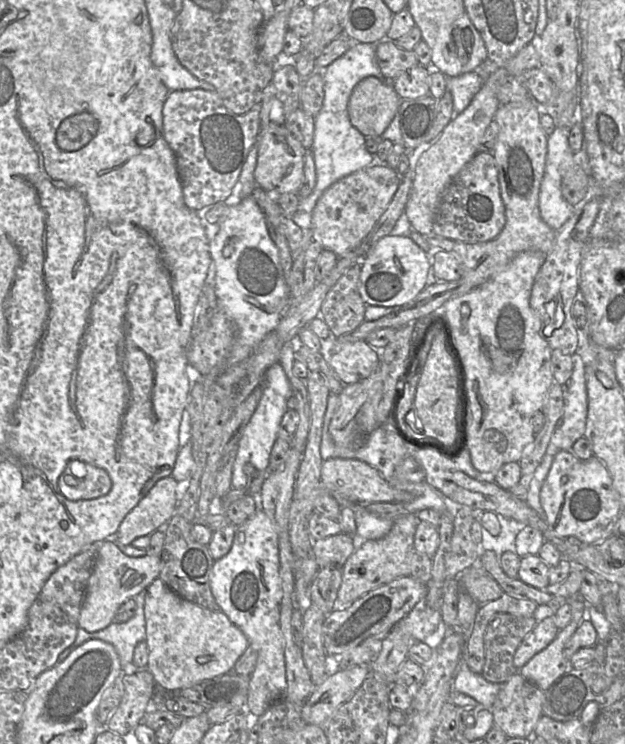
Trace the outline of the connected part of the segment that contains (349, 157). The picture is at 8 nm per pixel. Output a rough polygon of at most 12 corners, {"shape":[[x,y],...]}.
{"shape":[[356,43],[322,71],[311,148],[316,185],[292,217],[311,227],[329,186],[372,163],[350,122],[355,85],[374,76],[375,46]]}

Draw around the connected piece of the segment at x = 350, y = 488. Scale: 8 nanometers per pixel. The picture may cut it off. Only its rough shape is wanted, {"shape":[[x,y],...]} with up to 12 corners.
{"shape":[[356,459],[323,460],[327,490],[354,503],[400,503],[378,470]]}

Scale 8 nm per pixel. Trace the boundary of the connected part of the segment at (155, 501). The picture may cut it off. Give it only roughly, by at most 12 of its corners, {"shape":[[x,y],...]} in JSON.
{"shape":[[158,480],[125,516],[113,539],[131,544],[166,526],[178,481]]}

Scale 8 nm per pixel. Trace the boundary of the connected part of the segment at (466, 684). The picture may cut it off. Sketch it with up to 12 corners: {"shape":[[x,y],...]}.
{"shape":[[463,658],[452,690],[472,697],[487,708],[503,683],[488,682],[472,672]]}

